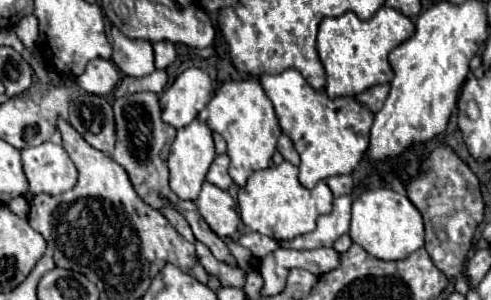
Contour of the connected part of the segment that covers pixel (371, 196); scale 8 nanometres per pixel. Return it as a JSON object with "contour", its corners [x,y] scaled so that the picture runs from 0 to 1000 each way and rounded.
{"contour":[[[798,627],[741,633],[717,680],[713,793],[754,853],[774,867],[819,867],[864,820],[864,747],[847,687],[823,640]]]}

